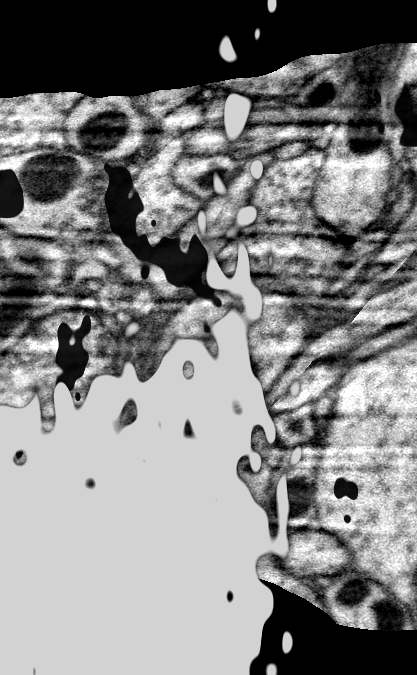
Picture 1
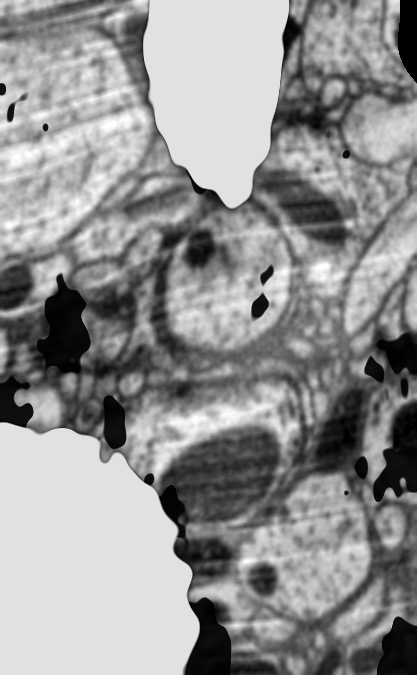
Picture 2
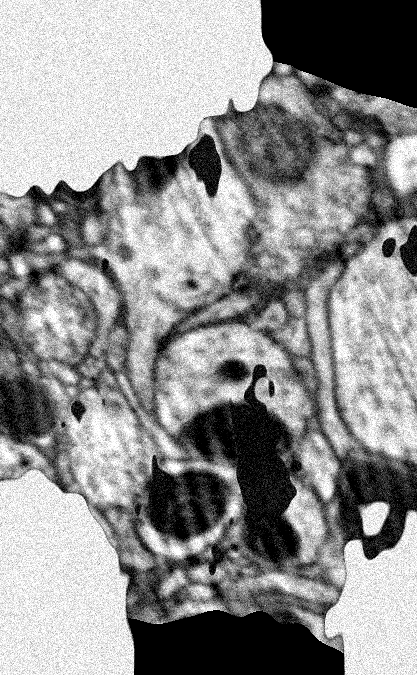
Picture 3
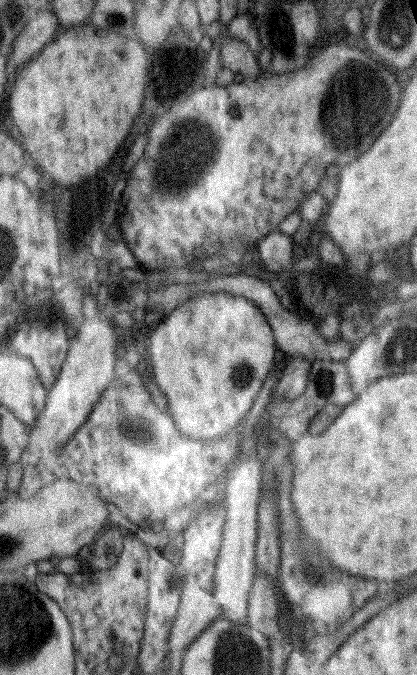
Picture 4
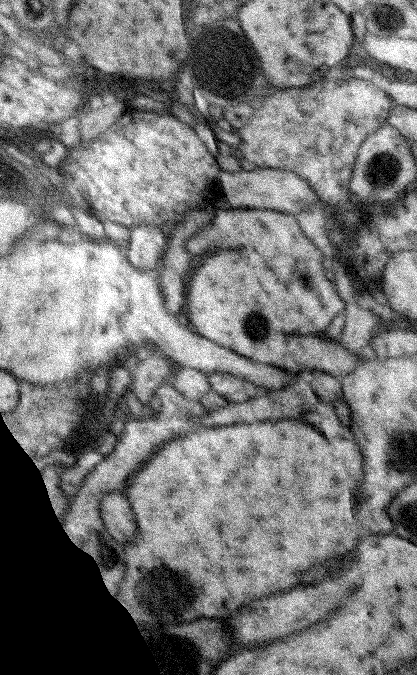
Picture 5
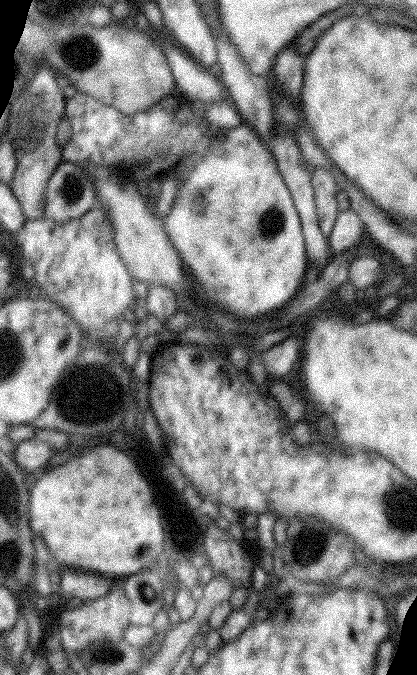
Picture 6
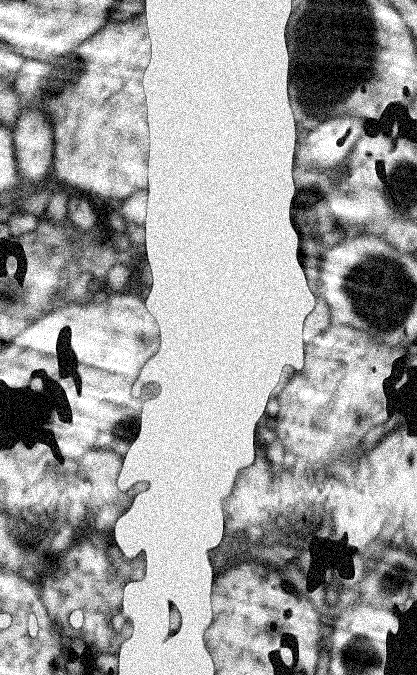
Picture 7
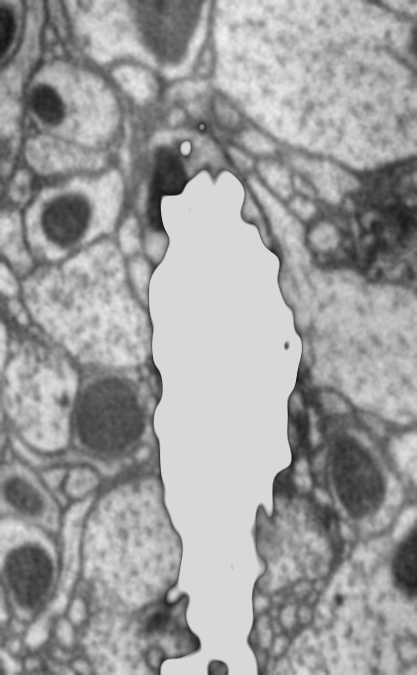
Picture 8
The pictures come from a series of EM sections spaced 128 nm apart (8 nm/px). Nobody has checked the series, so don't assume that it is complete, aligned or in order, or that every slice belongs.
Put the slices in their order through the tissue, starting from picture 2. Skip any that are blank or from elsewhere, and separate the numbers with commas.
2, 4, 1, 6, 5, 8, 7, 3

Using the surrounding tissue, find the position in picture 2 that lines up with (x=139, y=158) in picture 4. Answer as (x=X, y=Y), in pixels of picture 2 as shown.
(x=270, y=491)

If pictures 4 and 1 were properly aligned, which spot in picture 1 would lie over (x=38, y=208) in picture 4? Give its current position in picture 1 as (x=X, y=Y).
(x=18, y=235)

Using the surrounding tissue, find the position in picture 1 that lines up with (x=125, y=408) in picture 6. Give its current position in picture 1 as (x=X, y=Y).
(x=37, y=288)

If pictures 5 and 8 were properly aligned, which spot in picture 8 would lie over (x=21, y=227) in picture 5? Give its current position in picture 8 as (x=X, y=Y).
(x=384, y=438)

